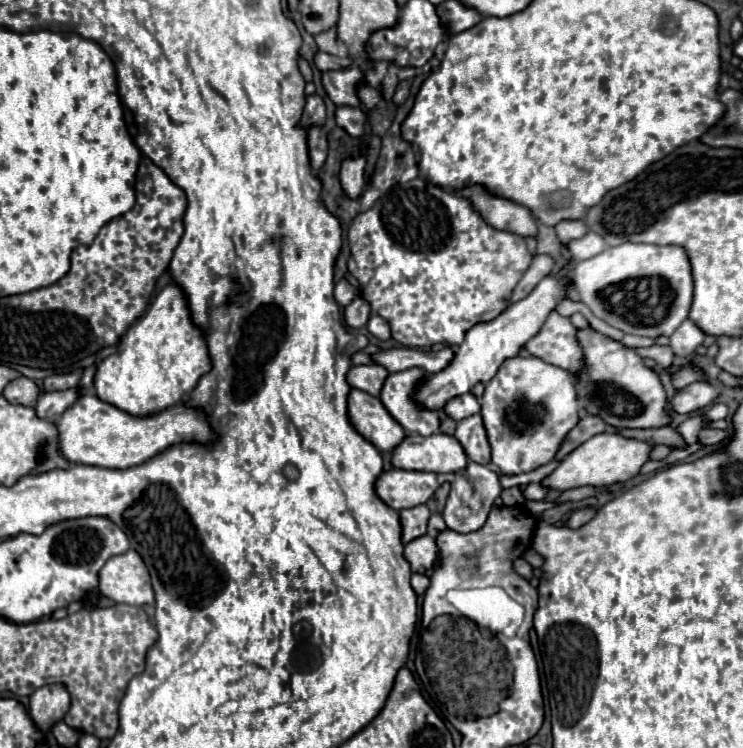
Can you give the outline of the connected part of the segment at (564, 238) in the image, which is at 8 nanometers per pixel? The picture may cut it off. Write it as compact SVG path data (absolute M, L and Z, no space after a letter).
M562 220L558 226L556 226L556 234L560 238L560 242L568 244L570 240L576 240L576 238L582 238L588 230L584 230L584 222L580 220Z

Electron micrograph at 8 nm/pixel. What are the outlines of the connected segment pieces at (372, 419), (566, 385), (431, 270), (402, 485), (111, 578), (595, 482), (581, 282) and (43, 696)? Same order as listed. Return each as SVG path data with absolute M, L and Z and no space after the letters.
M356 388L348 394L348 418L358 434L384 452L392 452L406 436L402 426L388 414L376 396L364 394Z
M536 356L508 358L494 380L486 384L482 418L492 446L492 464L500 468L500 474L520 474L544 466L580 420L572 374Z
M414 178L414 180L408 180L408 182L396 184L386 194L382 194L370 210L358 214L352 220L350 228L348 228L348 242L350 242L350 252L352 252L352 256L348 260L348 270L358 280L362 298L370 304L372 314L382 316L390 324L392 338L396 342L400 342L402 346L408 346L408 348L428 348L428 346L432 346L436 342L442 342L446 346L458 346L464 340L464 334L472 326L476 326L480 322L494 320L502 310L508 308L508 298L510 298L514 286L518 284L518 280L522 278L522 274L528 270L528 266L532 262L532 254L528 252L526 242L524 242L522 236L518 236L514 232L492 228L490 224L486 224L480 218L480 214L470 206L468 200L464 200L462 196L458 196L458 194L454 194L450 190L444 190L444 188L436 186L436 184L430 184L424 178Z
M386 470L376 478L376 494L394 510L414 508L426 504L436 488L438 476L434 472L408 472L408 470Z
M136 550L112 556L98 574L98 588L114 602L130 606L154 604L148 568Z
M606 432L596 434L588 442L572 450L560 462L560 466L540 482L540 486L550 488L550 490L560 490L560 492L578 488L578 486L596 486L596 488L612 486L616 482L626 482L628 478L636 476L640 466L648 460L648 456L650 456L650 444L646 442L624 438L618 434L606 434Z
M624 242L576 262L572 282L594 316L636 336L670 336L688 318L692 304L692 270L682 246Z
M48 684L30 694L30 716L42 732L62 720L70 708L70 694L64 684Z

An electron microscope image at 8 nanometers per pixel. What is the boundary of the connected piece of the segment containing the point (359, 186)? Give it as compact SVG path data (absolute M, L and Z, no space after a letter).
M364 156L358 158L350 158L342 164L340 170L340 180L342 180L342 188L350 198L358 198L364 190L364 166L366 160Z

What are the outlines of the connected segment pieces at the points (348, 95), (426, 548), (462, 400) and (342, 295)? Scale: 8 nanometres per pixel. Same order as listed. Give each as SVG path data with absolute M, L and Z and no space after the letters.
M358 66L322 74L322 84L336 106L360 106L362 102L358 98L358 84L362 82L364 74L358 70Z
M428 534L414 538L404 546L404 558L410 564L410 570L418 574L424 574L426 570L430 570L434 566L436 556L438 556L438 546L434 538Z
M472 392L468 394L462 394L460 398L452 398L446 406L444 406L444 412L452 418L452 420L464 420L472 414L478 414L480 412L480 404L476 400L476 396Z
M340 280L340 282L336 284L334 298L336 298L336 302L338 302L340 306L348 306L356 296L358 296L358 292L356 292L356 288L354 288L348 280Z

